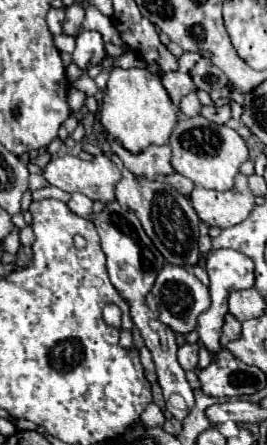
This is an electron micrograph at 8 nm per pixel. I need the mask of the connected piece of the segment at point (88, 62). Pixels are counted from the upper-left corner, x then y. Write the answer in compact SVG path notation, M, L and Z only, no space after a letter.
M80 31L76 37L76 49L74 49L74 63L80 69L88 69L98 65L104 59L104 41L98 31Z

